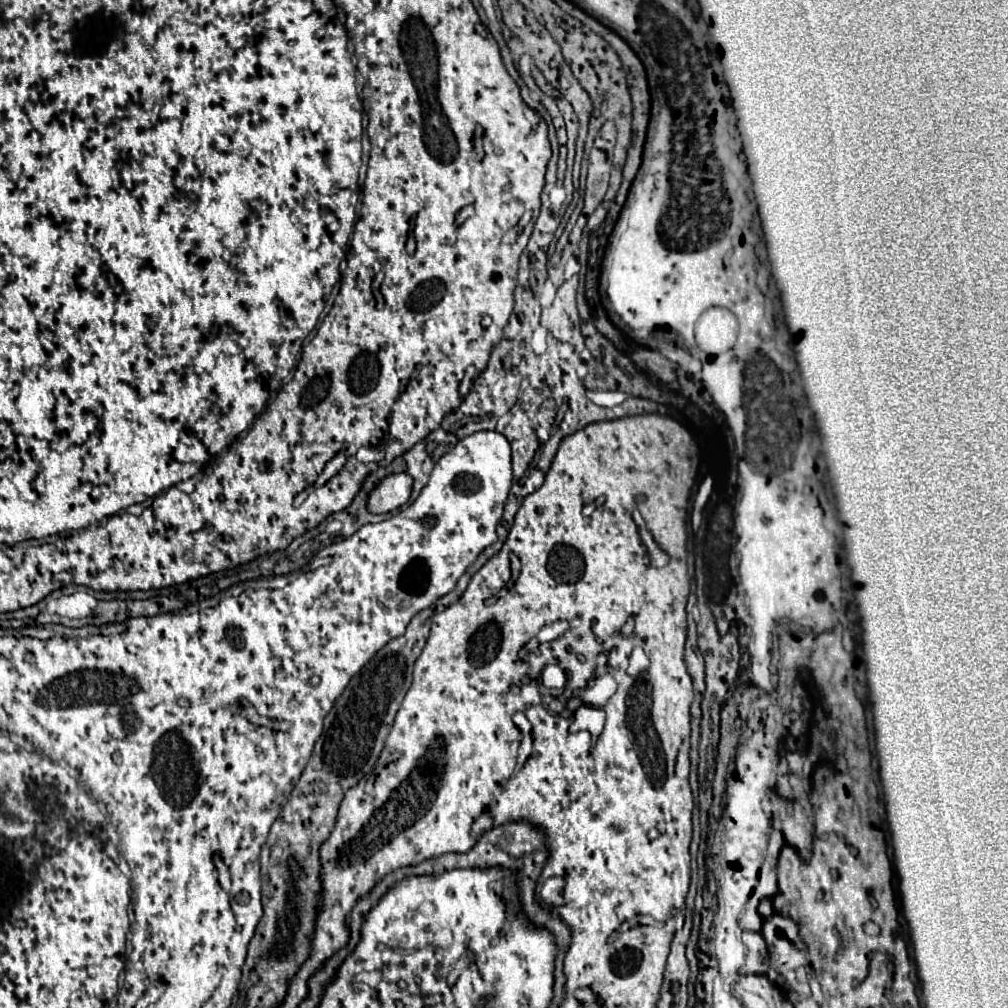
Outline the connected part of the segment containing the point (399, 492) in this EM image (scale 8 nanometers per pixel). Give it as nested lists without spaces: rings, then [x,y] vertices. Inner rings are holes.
[[[392,473],[378,481],[366,499],[366,509],[370,513],[390,513],[408,503],[412,493],[412,477],[408,473]]]

